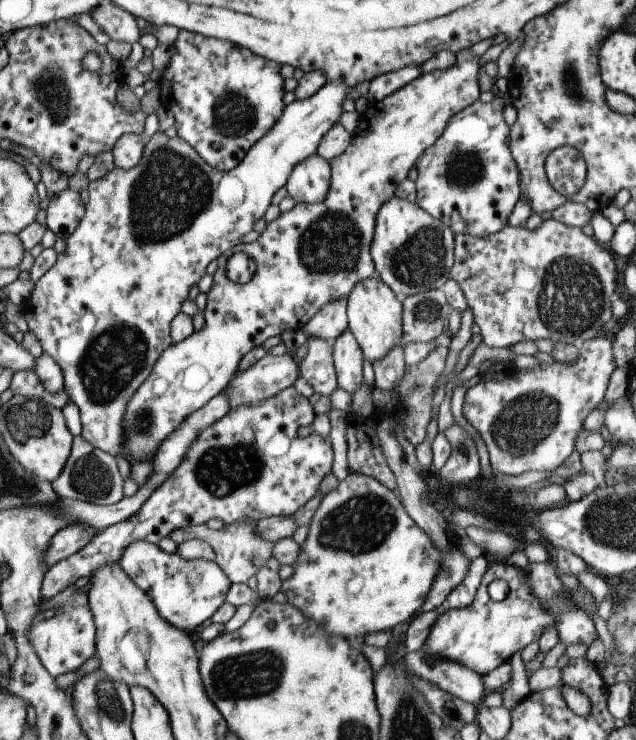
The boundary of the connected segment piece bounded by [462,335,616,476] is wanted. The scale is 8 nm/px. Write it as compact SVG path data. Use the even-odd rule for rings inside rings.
M599 335L591 340L585 341L578 348L578 356L575 358L575 361L572 363L561 363L559 361L553 360L551 364L545 364L539 362L539 368L533 371L527 371L522 369L517 369L513 374L509 374L505 379L500 381L479 381L474 386L469 387L463 397L462 401L462 414L465 417L465 420L475 428L479 433L479 436L482 438L485 443L488 461L490 462L491 470L495 472L500 472L501 474L507 474L507 476L515 476L517 474L523 474L523 472L549 472L557 468L566 458L574 451L574 440L577 434L577 431L581 429L581 424L583 420L593 408L599 407L602 400L605 389L607 388L610 374L615 370L615 363L613 360L611 342L608 339L602 338Z

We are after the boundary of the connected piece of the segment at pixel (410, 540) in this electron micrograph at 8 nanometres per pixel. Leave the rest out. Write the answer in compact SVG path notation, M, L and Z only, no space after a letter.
M348 473L343 480L338 482L334 490L331 490L320 500L310 519L307 537L299 545L299 553L292 567L294 568L293 574L287 580L282 580L280 584L280 591L287 597L287 604L294 606L305 617L309 617L311 620L315 620L317 624L321 624L321 628L325 628L329 634L337 634L337 636L345 639L347 636L364 636L367 632L378 633L395 630L398 627L398 622L403 624L403 622L407 622L407 620L415 616L417 612L420 612L420 606L423 604L440 567L440 552L435 548L427 534L405 512L396 492L387 490L386 486L367 475Z

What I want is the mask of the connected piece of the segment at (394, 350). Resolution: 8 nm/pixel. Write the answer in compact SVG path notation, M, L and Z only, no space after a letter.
M399 342L397 346L391 347L381 360L372 362L374 387L389 391L399 382L405 365L404 350L401 346L403 344Z

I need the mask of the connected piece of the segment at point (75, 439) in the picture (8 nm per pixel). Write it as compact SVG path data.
M81 435L72 436L70 453L61 472L51 481L52 489L59 499L75 499L94 505L112 505L119 502L125 478L117 470L114 456L93 448Z

